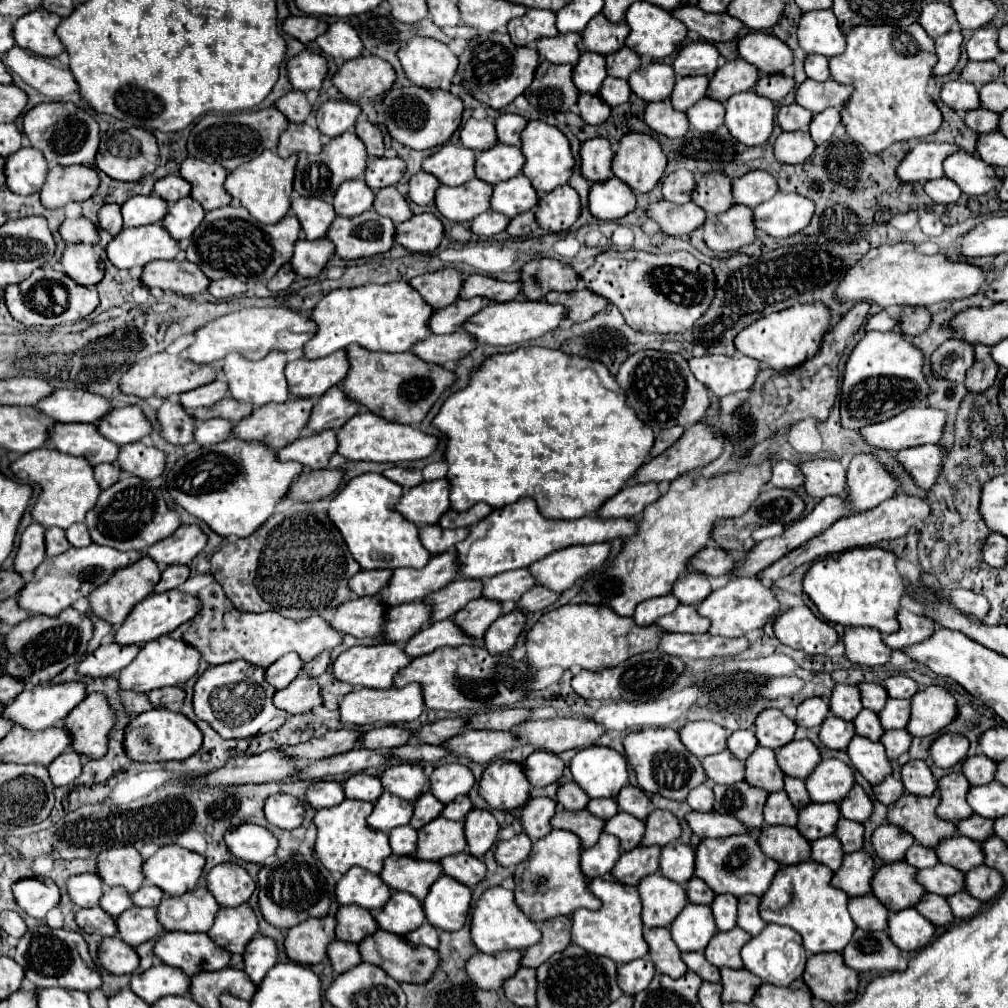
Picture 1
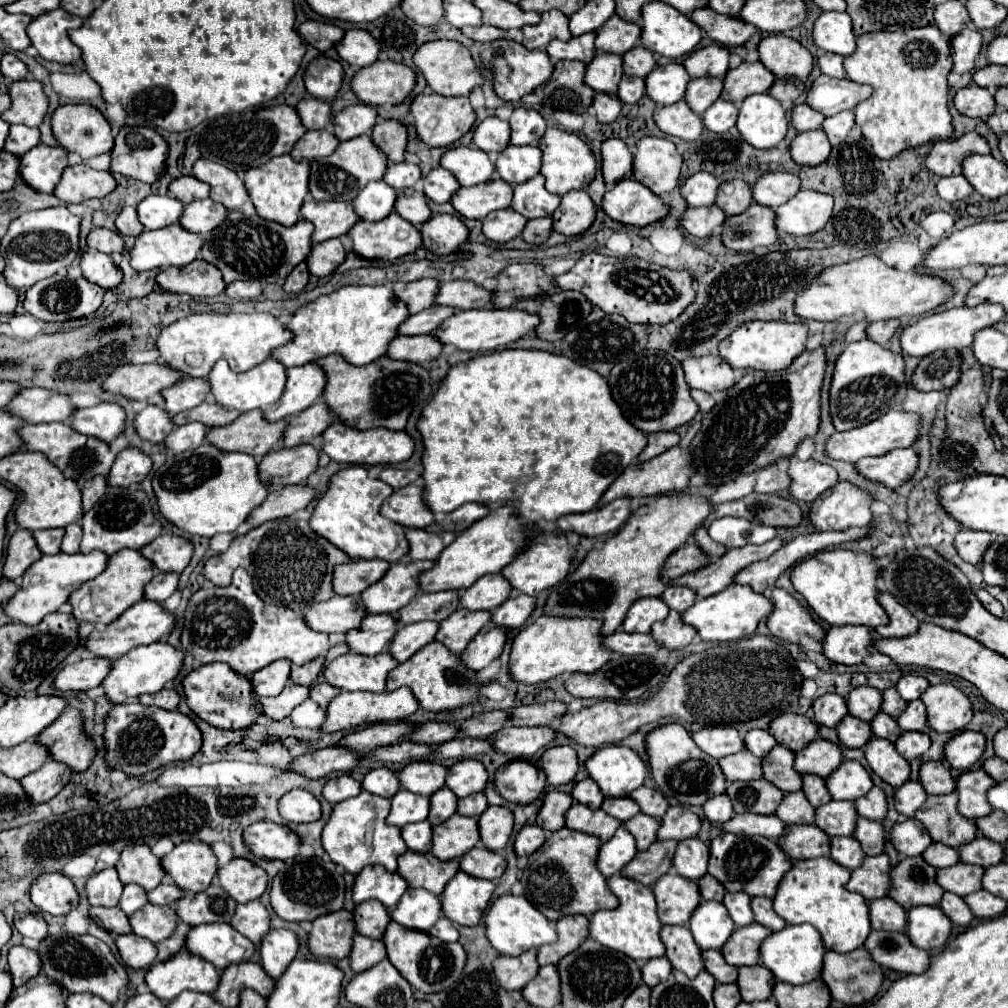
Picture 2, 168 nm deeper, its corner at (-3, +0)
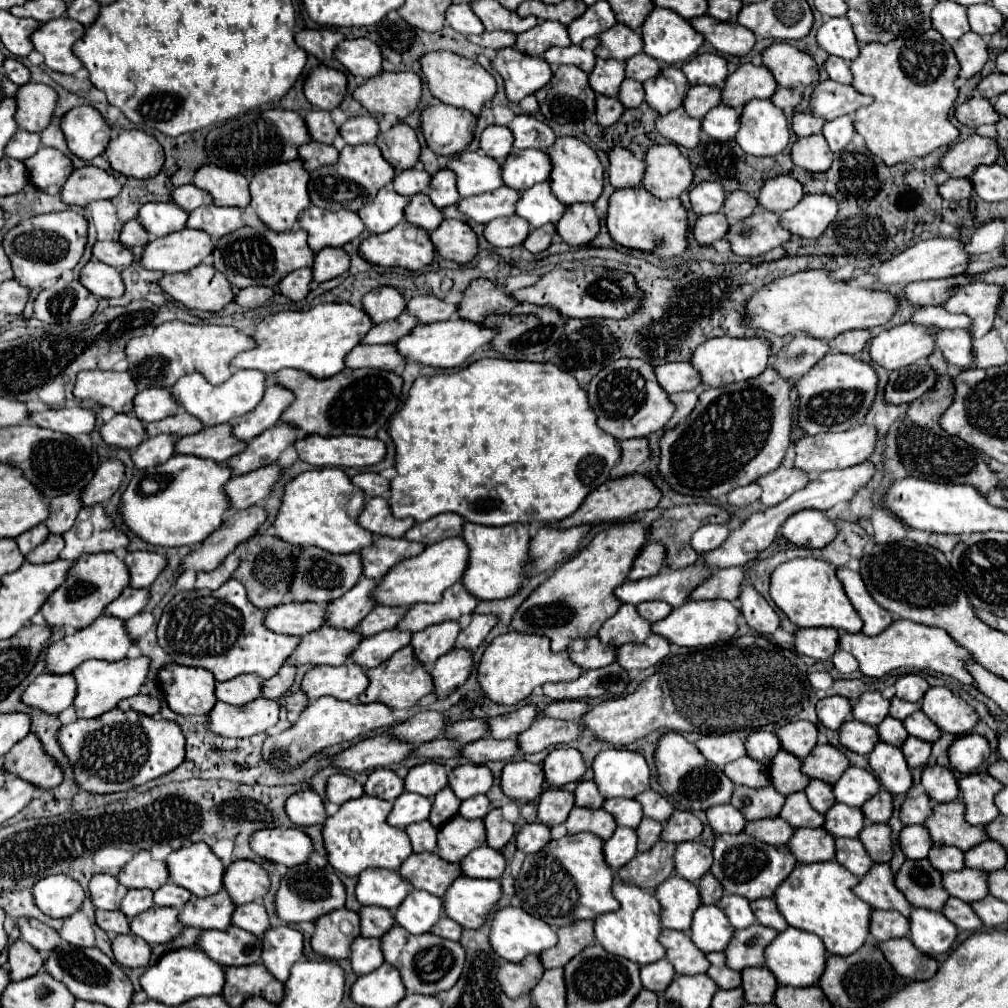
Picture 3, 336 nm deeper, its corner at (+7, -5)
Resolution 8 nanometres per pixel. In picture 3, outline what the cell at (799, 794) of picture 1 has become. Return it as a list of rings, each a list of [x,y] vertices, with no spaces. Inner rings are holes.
[[[811,779],[807,789],[805,789],[805,795],[811,803],[811,807],[817,811],[817,813],[825,813],[833,803],[835,803],[835,797],[833,797],[833,791],[831,791],[831,785],[819,781],[819,779]]]

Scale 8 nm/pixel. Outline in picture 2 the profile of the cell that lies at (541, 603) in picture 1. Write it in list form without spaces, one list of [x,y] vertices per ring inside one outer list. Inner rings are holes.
[[[511,596],[493,610],[491,620],[493,620],[493,624],[497,624],[499,628],[505,628],[505,630],[521,628],[525,624],[525,620],[531,616],[533,608],[535,608],[535,598]]]

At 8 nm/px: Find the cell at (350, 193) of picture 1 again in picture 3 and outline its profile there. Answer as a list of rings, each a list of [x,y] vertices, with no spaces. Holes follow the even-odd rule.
[[[389,187],[379,189],[379,193],[375,195],[375,201],[359,209],[359,217],[363,217],[367,231],[385,233],[393,229],[399,221],[403,221],[403,209],[407,203],[409,203],[407,197],[395,193]]]

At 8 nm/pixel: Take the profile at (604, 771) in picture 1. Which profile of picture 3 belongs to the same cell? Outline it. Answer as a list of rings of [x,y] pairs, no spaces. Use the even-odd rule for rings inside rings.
[[[605,749],[593,761],[593,781],[605,799],[633,799],[643,791],[627,793],[627,789],[647,789],[649,775],[651,771],[645,763],[645,757],[635,751]]]

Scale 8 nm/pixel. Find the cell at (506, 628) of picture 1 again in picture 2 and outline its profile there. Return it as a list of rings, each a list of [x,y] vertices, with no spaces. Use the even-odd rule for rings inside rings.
[[[487,624],[461,652],[461,662],[469,670],[479,672],[489,662],[499,658],[499,654],[503,652],[503,646],[505,646],[505,630],[499,630],[499,628],[493,628],[493,624]]]

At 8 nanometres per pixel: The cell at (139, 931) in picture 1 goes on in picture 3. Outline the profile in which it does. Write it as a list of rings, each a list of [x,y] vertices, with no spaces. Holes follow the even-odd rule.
[[[151,907],[131,919],[131,931],[145,939],[149,945],[167,943],[183,929],[177,913],[179,909],[175,907]]]

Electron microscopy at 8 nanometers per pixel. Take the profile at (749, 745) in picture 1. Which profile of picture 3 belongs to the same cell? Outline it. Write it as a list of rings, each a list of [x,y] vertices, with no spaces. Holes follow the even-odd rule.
[[[755,731],[745,739],[745,749],[751,759],[769,763],[775,757],[775,753],[781,749],[781,745],[779,745],[779,739],[775,733]]]

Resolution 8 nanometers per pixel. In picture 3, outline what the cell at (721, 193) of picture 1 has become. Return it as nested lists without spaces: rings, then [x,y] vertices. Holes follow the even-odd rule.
[[[733,191],[727,195],[727,201],[723,205],[723,213],[729,221],[739,221],[749,217],[757,209],[757,199],[745,191]]]

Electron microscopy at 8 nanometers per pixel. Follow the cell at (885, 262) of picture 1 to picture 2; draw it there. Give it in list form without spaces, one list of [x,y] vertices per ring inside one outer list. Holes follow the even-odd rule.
[[[865,256],[847,264],[837,264],[825,268],[813,280],[809,280],[803,290],[797,294],[793,310],[799,318],[833,322],[843,316],[863,314],[867,322],[903,318],[903,316],[921,316],[933,308],[945,304],[953,294],[953,288],[941,278],[921,274],[917,270],[899,272],[883,264],[877,256]]]

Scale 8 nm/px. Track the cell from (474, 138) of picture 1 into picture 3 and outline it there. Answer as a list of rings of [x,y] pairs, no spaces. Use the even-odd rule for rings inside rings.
[[[489,125],[481,133],[479,149],[497,161],[503,161],[509,155],[511,147],[513,147],[513,133],[507,127]]]

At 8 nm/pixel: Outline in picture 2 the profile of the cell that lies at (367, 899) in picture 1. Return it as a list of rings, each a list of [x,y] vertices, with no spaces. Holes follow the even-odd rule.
[[[367,866],[355,876],[353,900],[361,904],[365,900],[381,900],[387,908],[395,908],[407,890],[407,882],[383,866]]]

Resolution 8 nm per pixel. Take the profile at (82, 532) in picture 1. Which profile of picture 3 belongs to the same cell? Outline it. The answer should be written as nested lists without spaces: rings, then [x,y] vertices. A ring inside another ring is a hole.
[[[49,535],[47,541],[43,545],[39,545],[37,549],[33,549],[25,559],[33,561],[33,563],[51,563],[51,561],[59,559],[59,553],[63,547],[65,547],[63,535]]]

